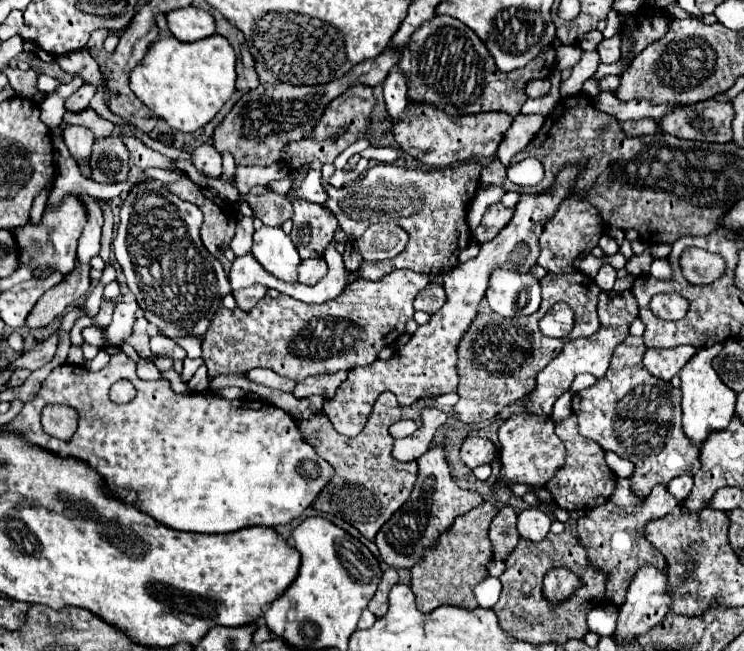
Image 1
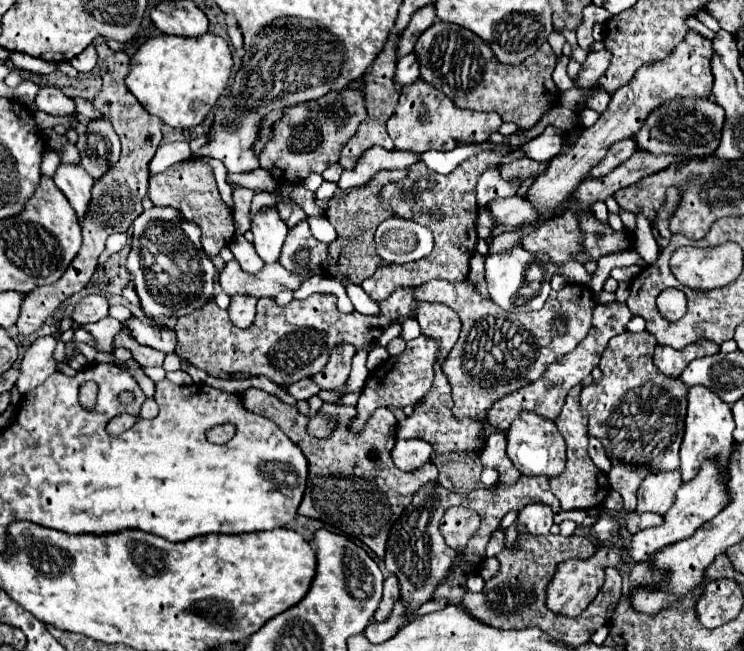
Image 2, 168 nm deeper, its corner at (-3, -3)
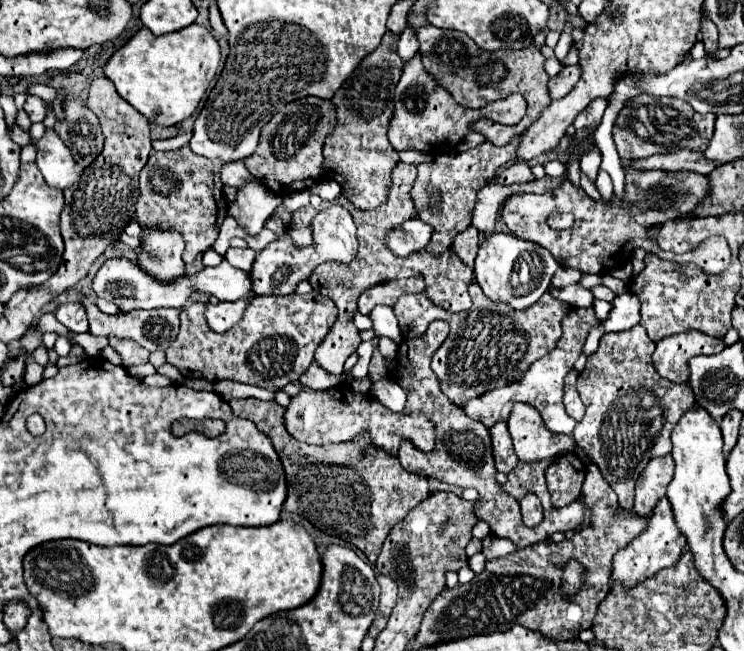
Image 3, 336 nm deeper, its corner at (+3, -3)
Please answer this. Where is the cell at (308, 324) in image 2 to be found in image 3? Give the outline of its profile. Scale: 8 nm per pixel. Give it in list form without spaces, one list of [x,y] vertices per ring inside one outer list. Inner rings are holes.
[[[318,292],[304,296],[254,296],[248,300],[246,314],[238,326],[230,328],[226,334],[214,334],[204,320],[204,310],[206,304],[192,302],[192,306],[180,312],[180,332],[176,340],[166,348],[166,362],[176,366],[188,378],[206,378],[210,382],[230,378],[272,392],[300,378],[300,374],[314,360],[316,348],[338,316],[334,302]],[[276,342],[286,342],[290,346],[296,342],[296,366],[292,356],[294,352],[288,352],[286,348],[280,350]]]

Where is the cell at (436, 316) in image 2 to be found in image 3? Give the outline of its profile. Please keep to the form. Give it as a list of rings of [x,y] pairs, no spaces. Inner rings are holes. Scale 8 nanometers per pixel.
[[[434,320],[428,326],[424,336],[404,340],[398,348],[398,384],[406,390],[406,396],[408,396],[404,412],[420,410],[420,412],[428,414],[436,424],[436,446],[434,446],[434,450],[430,454],[424,454],[424,452],[416,450],[414,446],[402,446],[398,452],[400,464],[408,472],[420,470],[420,474],[426,478],[436,478],[440,482],[446,482],[446,484],[452,484],[458,488],[476,488],[480,494],[476,500],[476,506],[474,506],[476,518],[484,520],[496,538],[506,538],[506,540],[514,542],[518,550],[526,548],[530,544],[542,542],[542,540],[550,538],[550,534],[554,534],[554,532],[566,532],[566,530],[576,528],[584,516],[584,506],[580,502],[572,502],[570,506],[544,512],[544,520],[534,528],[524,526],[524,522],[520,518],[518,502],[514,498],[510,498],[510,494],[506,494],[500,488],[500,484],[496,482],[492,440],[490,440],[488,428],[482,422],[468,418],[460,406],[454,406],[442,394],[438,378],[430,370],[430,358],[432,358],[434,350],[446,340],[448,330],[450,330],[448,322]]]

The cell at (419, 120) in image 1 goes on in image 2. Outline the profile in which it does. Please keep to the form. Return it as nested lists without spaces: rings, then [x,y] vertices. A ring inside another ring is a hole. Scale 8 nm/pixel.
[[[418,80],[402,92],[394,116],[388,120],[388,134],[394,140],[396,150],[420,154],[426,150],[452,150],[462,144],[484,142],[490,138],[490,134],[498,132],[500,126],[502,118],[496,112],[472,112],[456,108],[446,94],[428,86],[424,80]]]

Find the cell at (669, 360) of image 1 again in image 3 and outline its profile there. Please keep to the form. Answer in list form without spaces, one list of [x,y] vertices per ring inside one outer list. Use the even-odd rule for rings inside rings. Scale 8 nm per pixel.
[[[688,330],[668,336],[656,344],[652,362],[658,374],[670,382],[688,382],[688,360],[698,354],[716,354],[724,350],[724,340],[702,334],[700,330]]]

